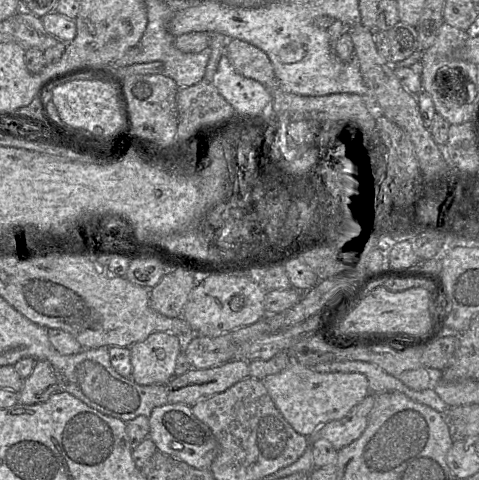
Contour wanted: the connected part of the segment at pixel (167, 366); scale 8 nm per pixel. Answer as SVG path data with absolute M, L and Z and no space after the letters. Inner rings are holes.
M154 332L130 348L131 378L139 385L168 384L175 377L177 357L184 351L184 341L170 332Z

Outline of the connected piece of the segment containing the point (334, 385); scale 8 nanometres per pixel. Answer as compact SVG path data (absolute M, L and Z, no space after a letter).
M297 362L263 382L286 421L307 438L322 425L345 417L370 394L367 377L361 373L320 373Z

